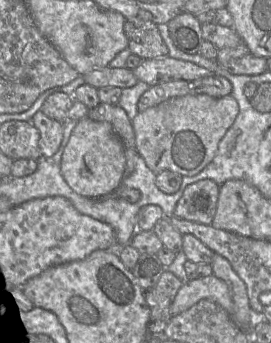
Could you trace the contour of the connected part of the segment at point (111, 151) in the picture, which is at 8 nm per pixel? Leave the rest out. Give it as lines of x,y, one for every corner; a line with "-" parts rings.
88,116
77,122
60,163
61,174
74,192
88,198
99,198
114,192
124,178
125,166
124,145
109,122
95,121

